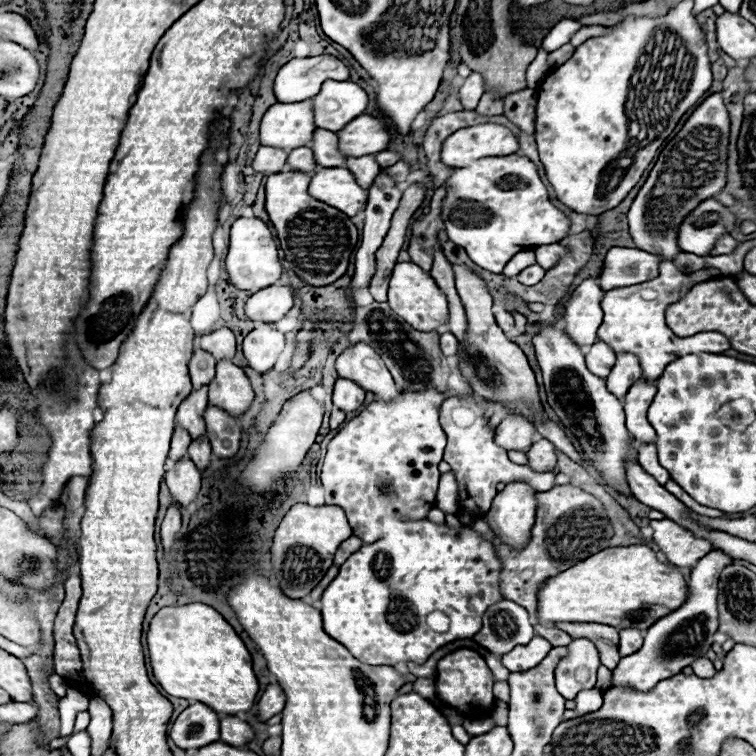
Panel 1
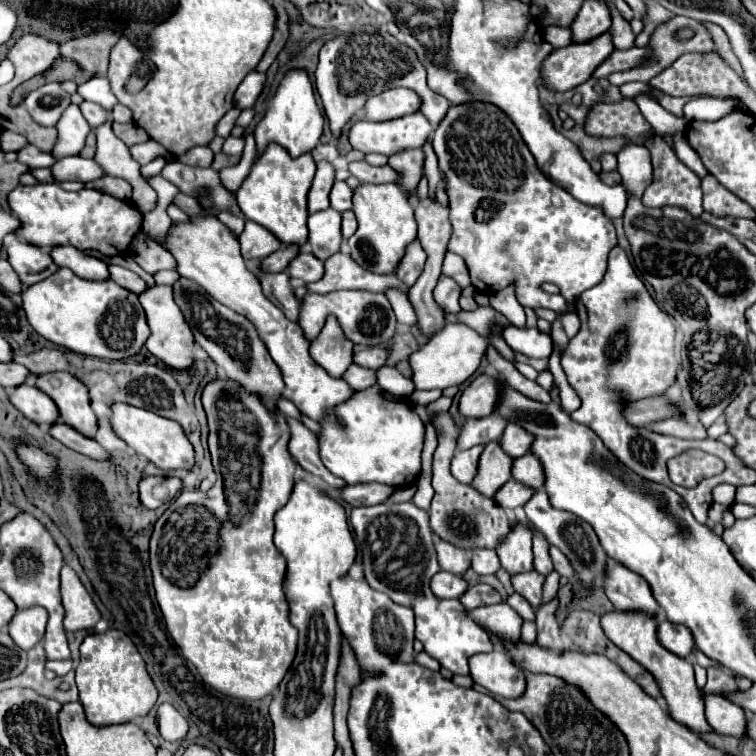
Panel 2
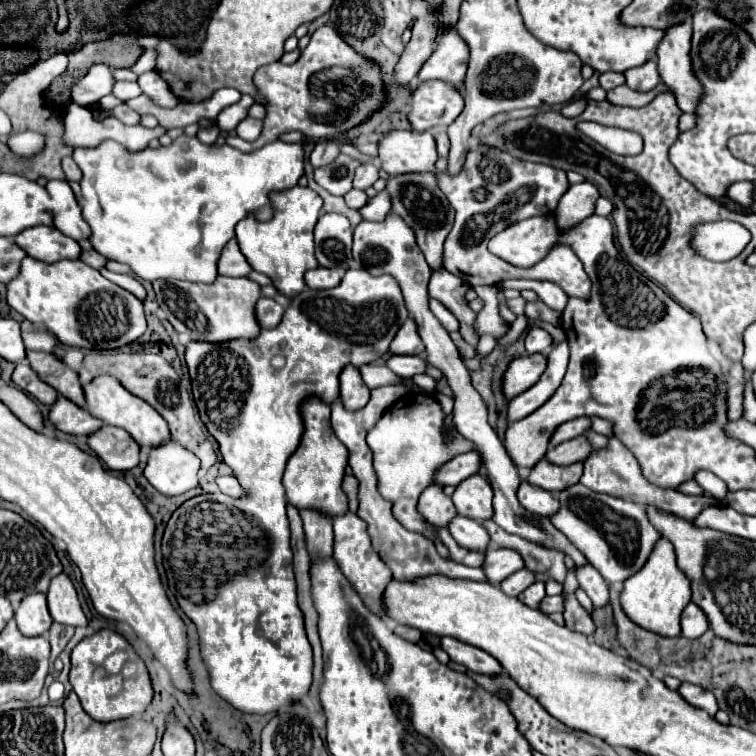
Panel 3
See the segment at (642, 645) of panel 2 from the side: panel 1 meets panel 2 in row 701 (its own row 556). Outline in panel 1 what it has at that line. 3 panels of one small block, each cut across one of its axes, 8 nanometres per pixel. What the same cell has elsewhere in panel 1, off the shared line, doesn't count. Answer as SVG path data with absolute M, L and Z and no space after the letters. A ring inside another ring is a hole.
M668 518L650 520L650 528L654 530L654 542L674 566L690 568L694 562L698 562L712 550L712 544L696 538L692 532L680 528Z

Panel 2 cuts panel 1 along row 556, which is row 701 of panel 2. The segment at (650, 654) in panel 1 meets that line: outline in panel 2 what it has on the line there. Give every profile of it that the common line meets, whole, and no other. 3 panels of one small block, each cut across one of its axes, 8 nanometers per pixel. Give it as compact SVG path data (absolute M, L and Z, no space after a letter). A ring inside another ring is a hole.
M704 694L704 714L708 724L720 734L744 734L746 718L740 706L718 694Z

